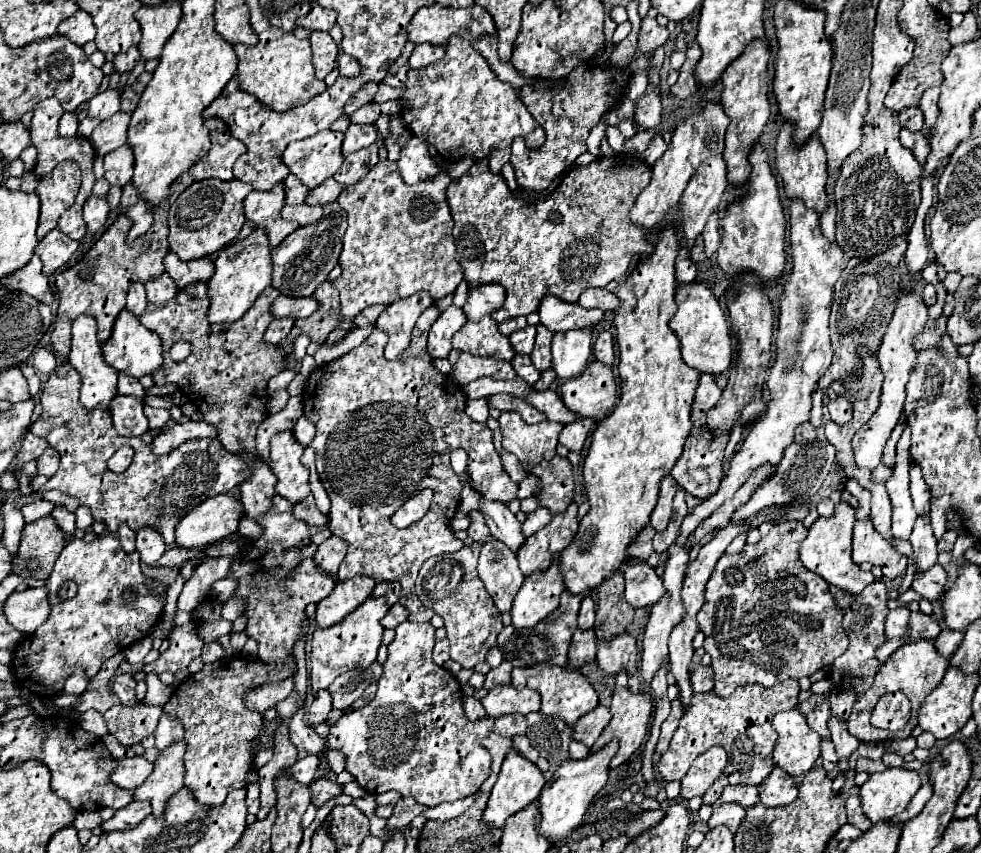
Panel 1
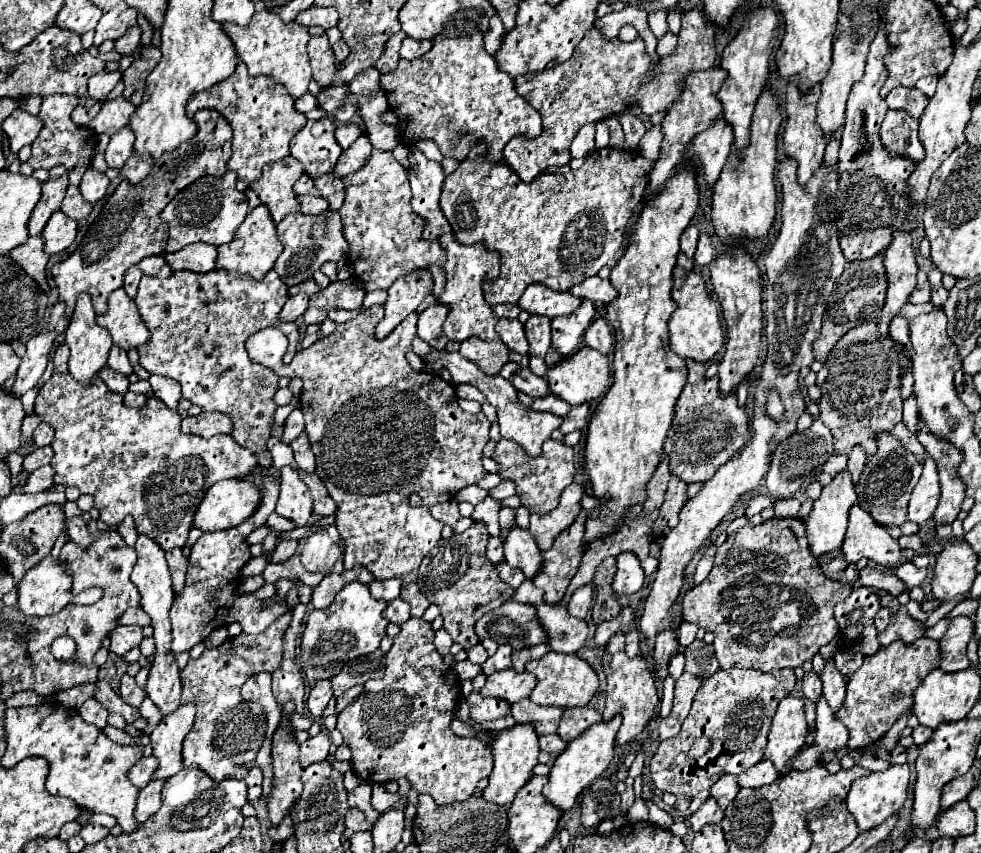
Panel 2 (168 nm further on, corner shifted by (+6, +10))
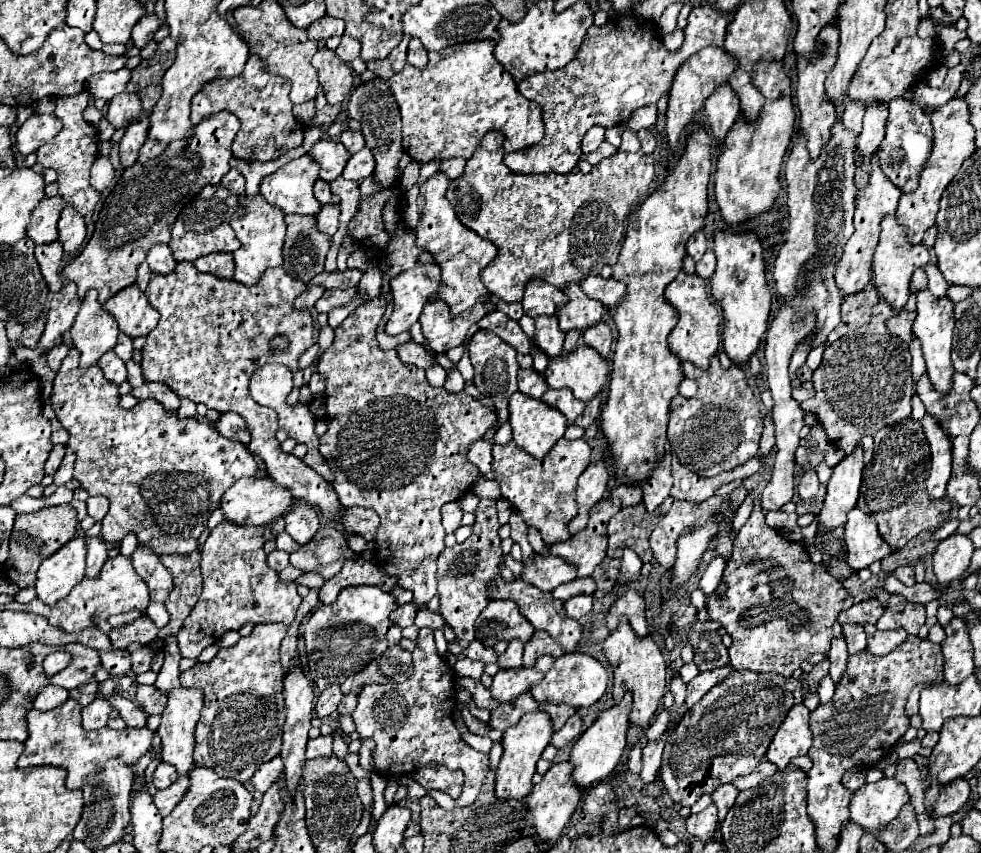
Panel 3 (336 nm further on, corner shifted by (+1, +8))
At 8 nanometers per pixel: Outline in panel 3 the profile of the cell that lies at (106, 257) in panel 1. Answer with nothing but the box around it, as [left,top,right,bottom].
[63,113,239,303]

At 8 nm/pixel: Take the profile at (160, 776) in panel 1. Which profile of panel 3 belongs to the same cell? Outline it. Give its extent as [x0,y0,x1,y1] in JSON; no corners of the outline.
[157,689,203,775]

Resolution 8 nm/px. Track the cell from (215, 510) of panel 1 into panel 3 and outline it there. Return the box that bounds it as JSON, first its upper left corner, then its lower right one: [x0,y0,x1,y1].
[219,477,293,527]

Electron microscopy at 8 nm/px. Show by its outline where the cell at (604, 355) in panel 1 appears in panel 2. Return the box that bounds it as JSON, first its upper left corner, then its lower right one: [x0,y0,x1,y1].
[584,319,612,353]

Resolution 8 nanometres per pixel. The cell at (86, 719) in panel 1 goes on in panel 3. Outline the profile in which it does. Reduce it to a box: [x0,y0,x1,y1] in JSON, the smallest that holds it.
[81,697,111,731]

